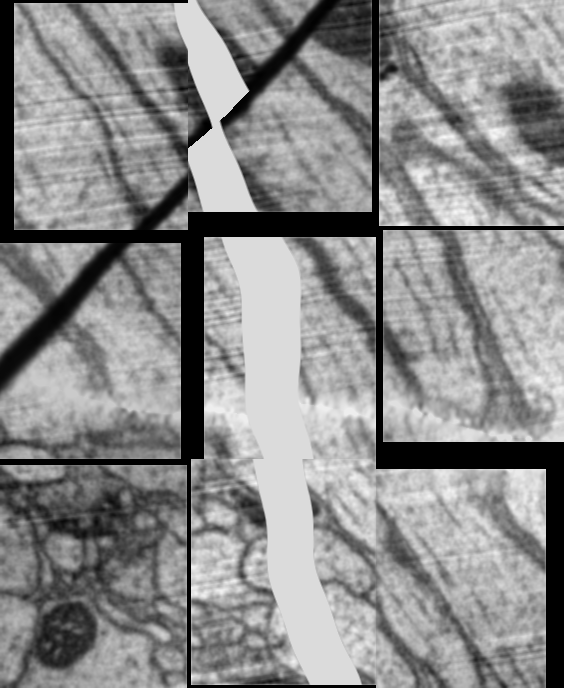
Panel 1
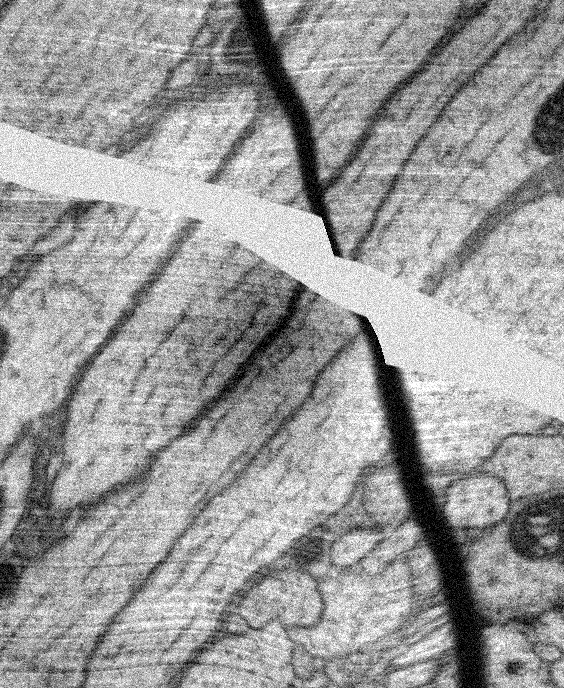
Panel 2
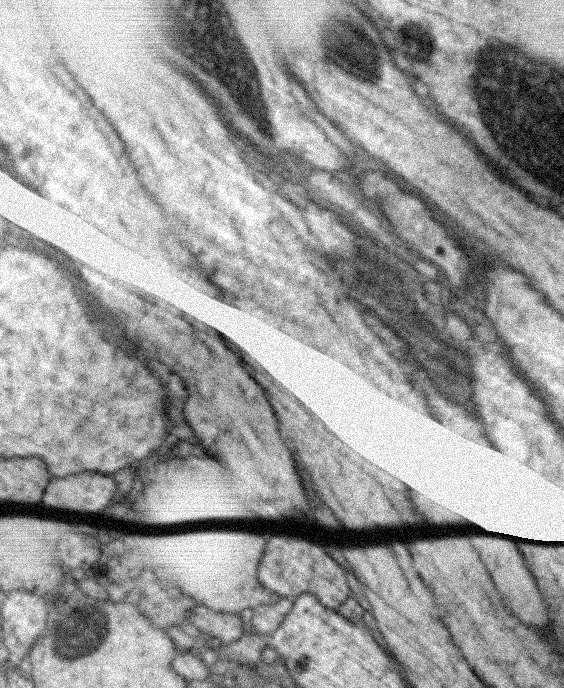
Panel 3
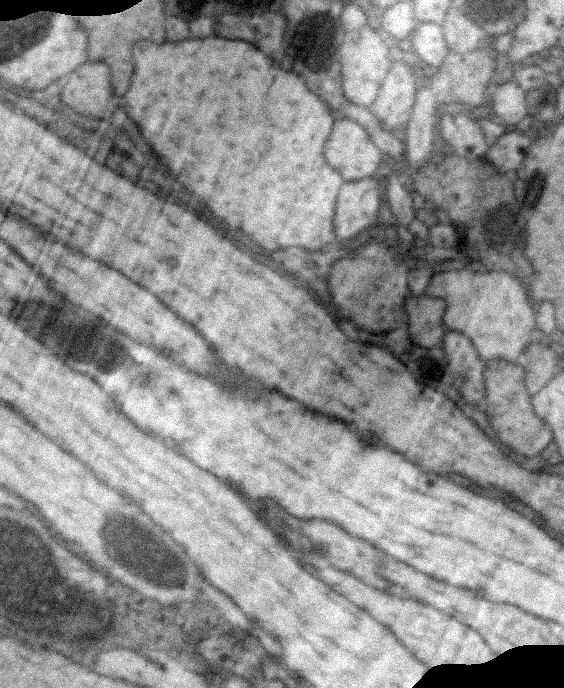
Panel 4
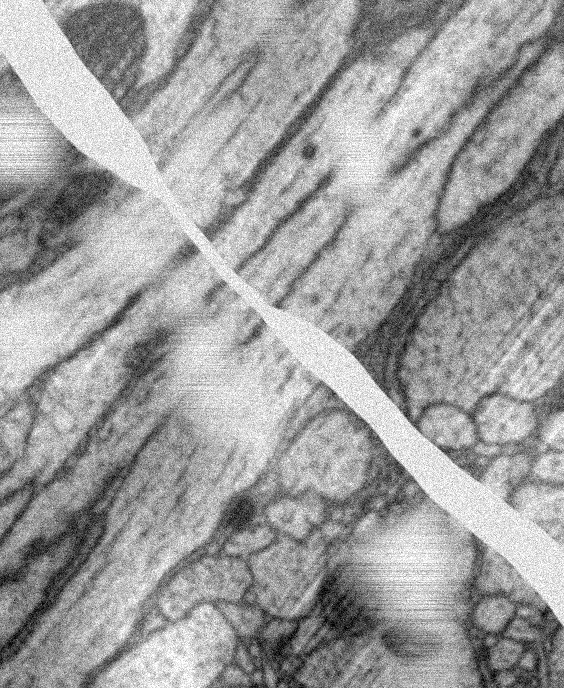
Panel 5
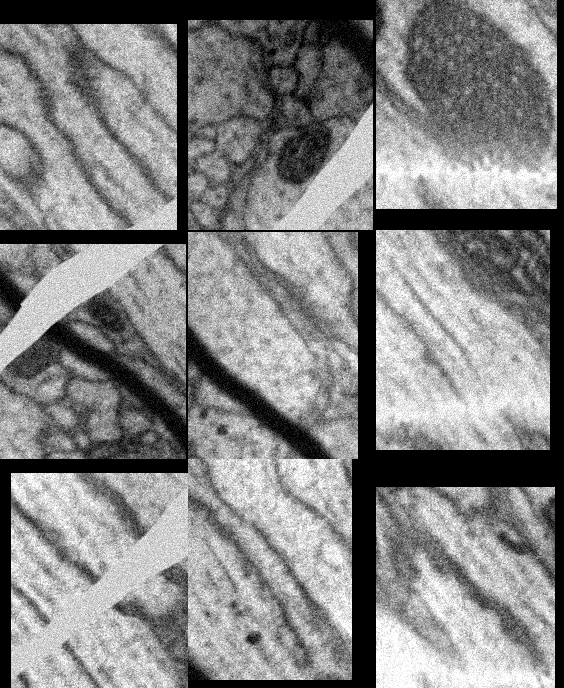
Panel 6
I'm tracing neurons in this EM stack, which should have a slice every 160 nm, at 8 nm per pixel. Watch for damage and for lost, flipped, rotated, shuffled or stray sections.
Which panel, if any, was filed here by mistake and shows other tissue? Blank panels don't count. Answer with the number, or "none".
none

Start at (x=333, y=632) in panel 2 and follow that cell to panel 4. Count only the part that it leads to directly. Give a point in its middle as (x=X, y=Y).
(x=492, y=309)

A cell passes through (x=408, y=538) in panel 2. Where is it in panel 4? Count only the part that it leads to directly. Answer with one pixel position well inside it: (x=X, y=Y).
(x=426, y=329)

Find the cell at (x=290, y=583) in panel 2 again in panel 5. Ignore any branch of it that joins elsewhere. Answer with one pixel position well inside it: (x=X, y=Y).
(x=222, y=578)

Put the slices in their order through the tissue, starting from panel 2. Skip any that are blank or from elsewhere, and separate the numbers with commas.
2, 1, 3, 6, 5, 4

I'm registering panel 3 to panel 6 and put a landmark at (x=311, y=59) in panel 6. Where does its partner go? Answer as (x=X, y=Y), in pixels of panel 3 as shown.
(x=96, y=535)

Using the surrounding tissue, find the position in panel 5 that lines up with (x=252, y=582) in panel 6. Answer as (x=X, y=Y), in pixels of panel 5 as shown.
(x=77, y=578)

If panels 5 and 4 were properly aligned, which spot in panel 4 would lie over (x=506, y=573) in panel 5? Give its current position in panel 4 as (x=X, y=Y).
(x=477, y=88)

